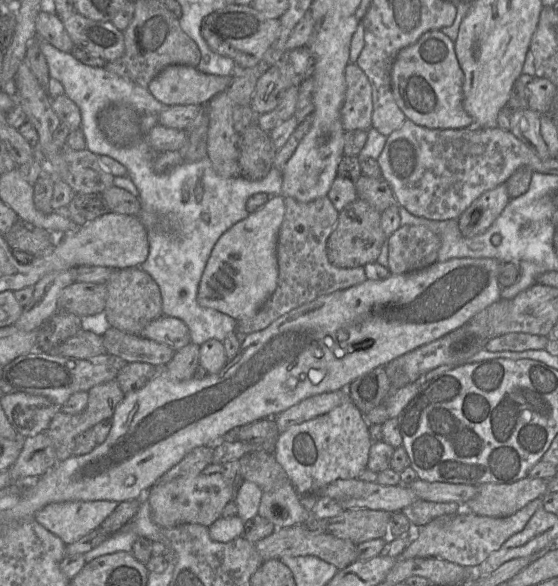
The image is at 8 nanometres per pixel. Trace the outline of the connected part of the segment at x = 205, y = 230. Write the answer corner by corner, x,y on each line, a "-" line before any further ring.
205,158
204,162
185,163
171,174
164,174
164,181
153,181
150,184
152,207
147,210
148,214
163,214
178,220
179,229
172,232
163,232
149,228
147,259
140,265
141,269
148,273
156,282
162,297
162,312
164,316
171,316
182,320
189,329
191,343
201,345
210,339
224,341
226,337
236,331
237,320
218,310
205,308
197,302
199,283
206,267
211,252
219,238
235,223
245,219
249,212
246,202
252,195
265,192
269,196
282,194
283,170
274,166
262,179
251,181
239,175
232,178
223,178
213,169
211,162

